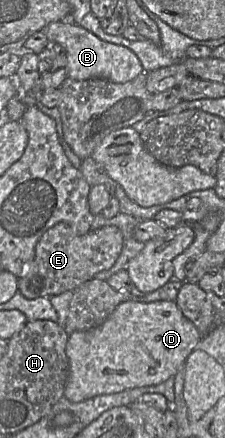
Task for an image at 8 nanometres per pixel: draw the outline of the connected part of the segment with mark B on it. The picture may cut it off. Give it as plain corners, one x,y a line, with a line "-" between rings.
58,21
48,24
42,30
51,44
60,44
66,49
67,66
65,68
69,78
74,80
101,78
114,83
126,83
144,71
139,58
130,49
103,41
80,25
70,21

